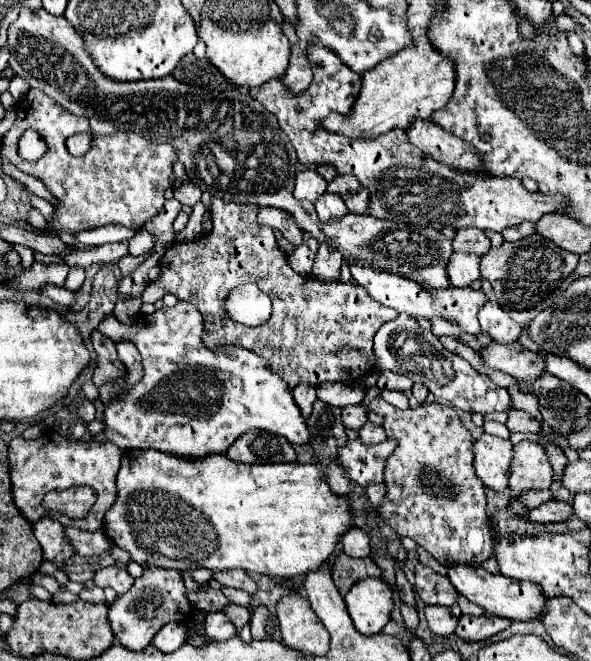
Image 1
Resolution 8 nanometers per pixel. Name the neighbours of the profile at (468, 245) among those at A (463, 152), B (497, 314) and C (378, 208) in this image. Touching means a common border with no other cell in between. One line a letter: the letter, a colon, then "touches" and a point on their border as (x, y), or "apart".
A: apart
B: apart
C: touches (478, 229)

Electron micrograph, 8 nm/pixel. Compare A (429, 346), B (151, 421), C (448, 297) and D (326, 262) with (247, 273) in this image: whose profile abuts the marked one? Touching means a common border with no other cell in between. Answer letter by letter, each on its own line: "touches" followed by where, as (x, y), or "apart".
A: touches (374, 336)
B: touches (234, 345)
C: touches (375, 299)
D: touches (322, 281)

